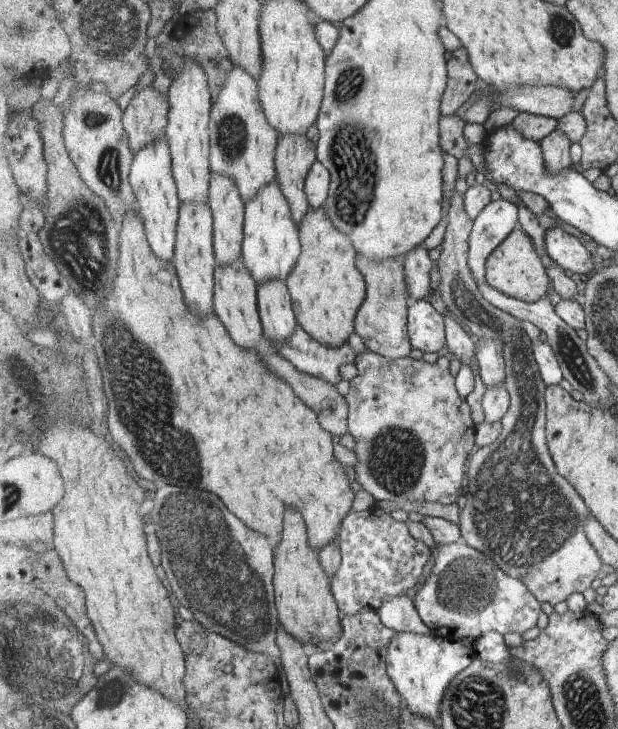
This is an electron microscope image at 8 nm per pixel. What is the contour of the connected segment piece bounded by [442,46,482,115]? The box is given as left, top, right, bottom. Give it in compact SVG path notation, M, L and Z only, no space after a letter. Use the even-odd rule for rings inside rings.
M464 46L452 52L448 60L448 75L449 81L442 100L442 114L457 115L459 109L482 84Z

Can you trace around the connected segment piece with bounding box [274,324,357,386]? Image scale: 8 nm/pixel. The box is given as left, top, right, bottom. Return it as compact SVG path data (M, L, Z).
M301 324L295 328L293 336L281 344L275 344L274 348L305 374L323 378L335 386L344 379L341 366L354 363L357 356L357 352L348 343L331 348L317 342Z

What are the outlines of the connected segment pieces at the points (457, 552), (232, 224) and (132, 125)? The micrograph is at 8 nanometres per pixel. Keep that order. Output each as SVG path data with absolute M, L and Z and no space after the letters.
M464 540L437 546L433 551L435 570L431 578L414 596L419 616L431 627L432 634L449 640L465 640L497 631L501 634L525 634L537 626L541 601L523 584L513 578L483 550L469 546Z
M211 174L209 205L215 216L215 252L218 266L227 266L242 256L246 203L235 178Z
M151 85L134 94L124 111L124 125L132 153L153 144L165 134L169 124L170 102Z

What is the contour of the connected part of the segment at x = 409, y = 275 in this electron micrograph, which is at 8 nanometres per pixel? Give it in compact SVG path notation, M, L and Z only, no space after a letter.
M421 245L404 256L407 262L405 280L407 280L407 290L411 300L421 301L428 298L435 287L431 282L431 268L435 261L429 258L428 251L424 245Z

